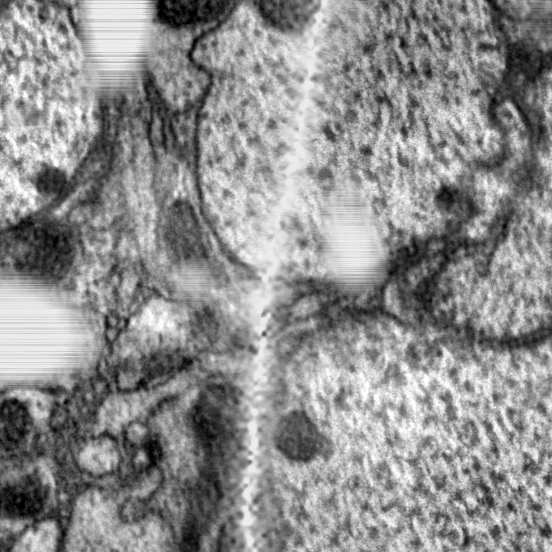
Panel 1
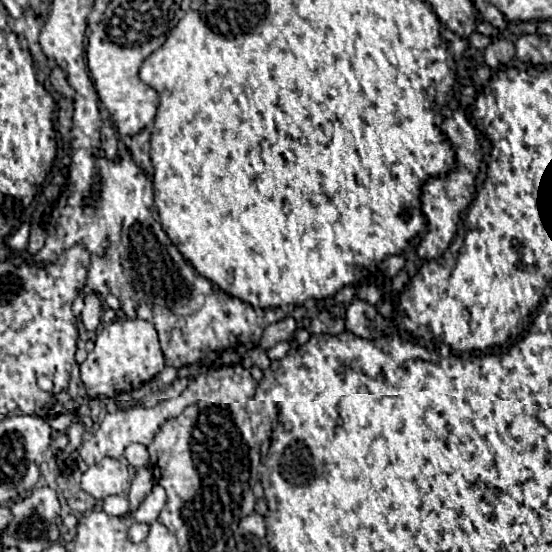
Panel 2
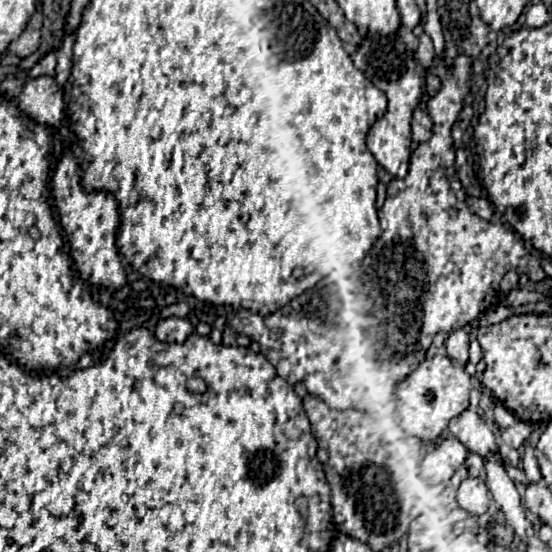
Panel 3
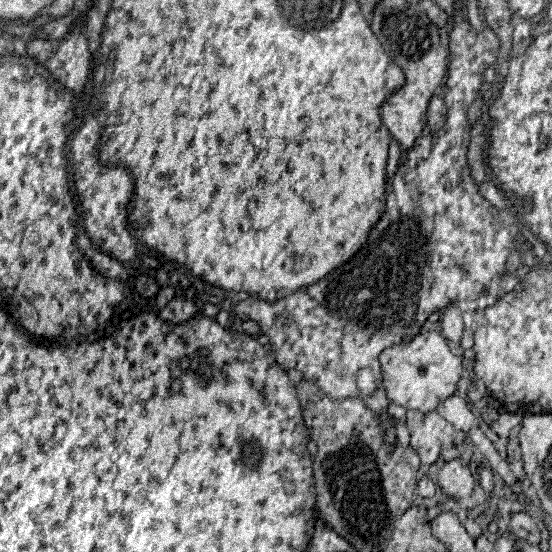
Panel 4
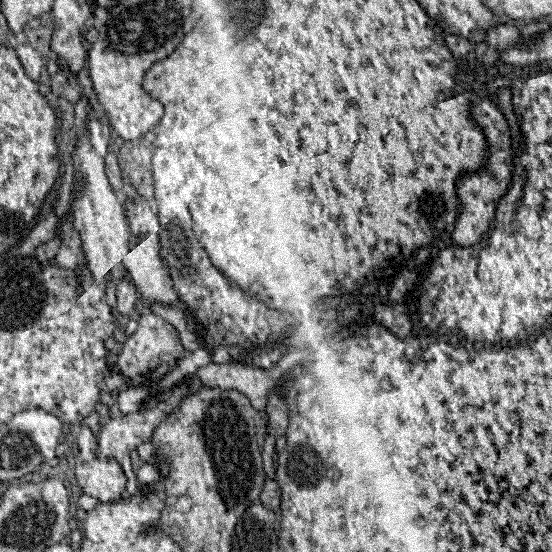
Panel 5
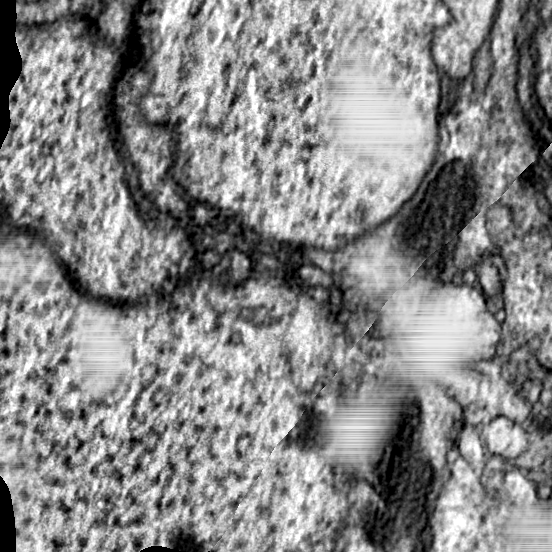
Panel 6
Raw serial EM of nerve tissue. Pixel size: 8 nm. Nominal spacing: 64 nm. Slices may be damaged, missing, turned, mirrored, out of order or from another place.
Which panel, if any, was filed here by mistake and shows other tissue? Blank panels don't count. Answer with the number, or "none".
none

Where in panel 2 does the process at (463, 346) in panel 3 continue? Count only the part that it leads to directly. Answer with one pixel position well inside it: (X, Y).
(91, 316)

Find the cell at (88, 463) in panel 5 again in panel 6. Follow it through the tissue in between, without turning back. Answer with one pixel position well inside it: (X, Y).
(502, 438)

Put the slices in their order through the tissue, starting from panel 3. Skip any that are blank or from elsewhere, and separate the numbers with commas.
3, 4, 6, 2, 1, 5

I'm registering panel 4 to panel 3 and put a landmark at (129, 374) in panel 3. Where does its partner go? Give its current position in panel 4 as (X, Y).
(131, 346)

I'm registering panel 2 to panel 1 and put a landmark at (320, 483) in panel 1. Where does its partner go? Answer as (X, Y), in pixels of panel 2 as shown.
(324, 510)

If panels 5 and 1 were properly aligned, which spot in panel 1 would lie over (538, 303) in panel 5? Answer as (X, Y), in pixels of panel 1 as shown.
(548, 306)

